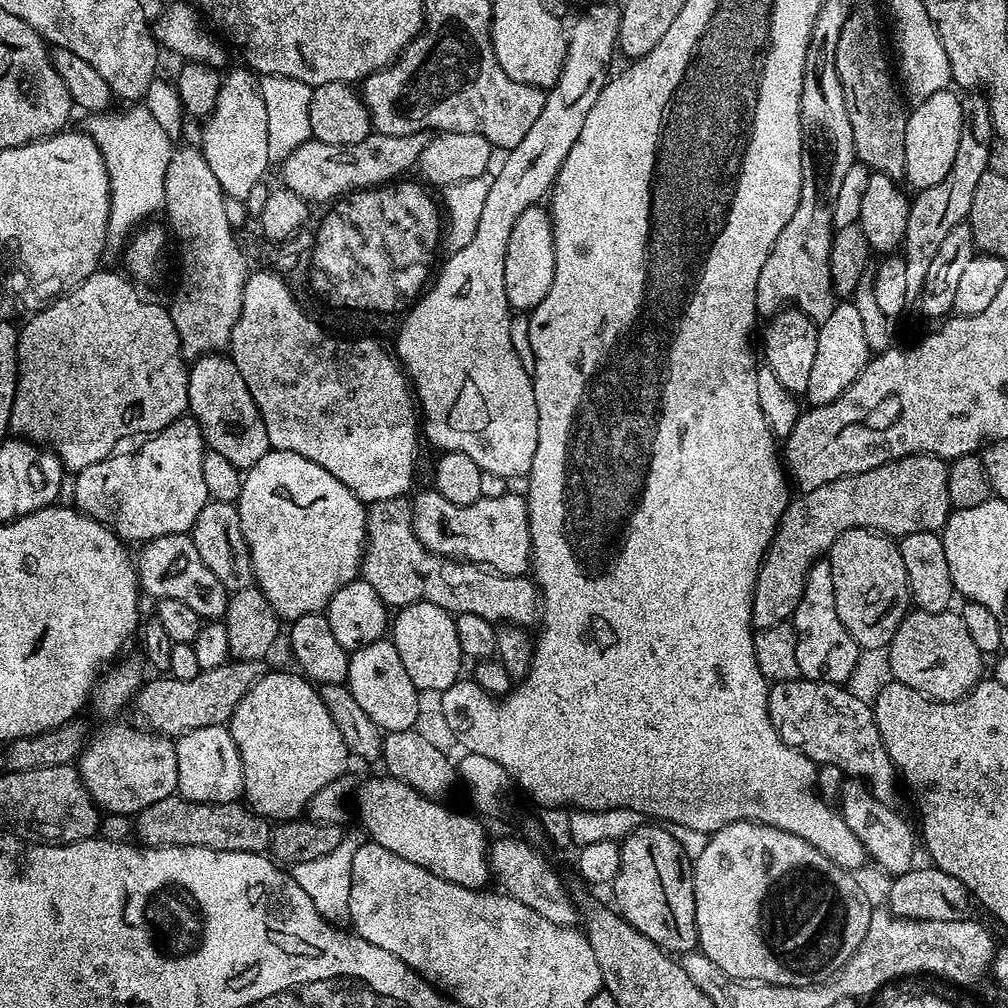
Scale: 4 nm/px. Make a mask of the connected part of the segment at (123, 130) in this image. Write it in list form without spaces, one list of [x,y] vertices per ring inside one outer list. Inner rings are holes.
[[[124,106],[121,112],[109,110],[93,112],[87,117],[86,135],[98,146],[104,159],[108,175],[108,241],[109,245],[123,249],[126,241],[152,216],[159,213],[164,206],[164,183],[166,182],[166,166],[170,166],[170,158],[174,151],[174,141],[166,136],[157,119],[145,106]]]

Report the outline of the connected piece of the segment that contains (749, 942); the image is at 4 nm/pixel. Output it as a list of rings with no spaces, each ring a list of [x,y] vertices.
[[[736,820],[733,824],[722,826],[716,832],[709,835],[706,842],[706,850],[702,850],[702,854],[696,861],[692,869],[692,885],[694,886],[694,906],[696,907],[696,925],[698,926],[698,938],[700,939],[698,948],[704,953],[706,958],[710,958],[710,962],[714,962],[714,966],[718,966],[718,970],[722,970],[727,976],[733,976],[735,980],[761,980],[762,982],[770,982],[771,984],[781,984],[782,986],[806,986],[807,984],[823,984],[825,980],[829,980],[831,976],[843,968],[846,961],[858,950],[858,946],[862,946],[862,938],[866,938],[866,929],[870,927],[870,918],[874,911],[874,904],[868,901],[868,896],[864,893],[864,888],[855,880],[853,873],[849,869],[838,866],[830,858],[826,858],[826,854],[822,854],[814,846],[810,846],[808,840],[798,838],[794,834],[790,834],[786,830],[778,830],[774,826],[766,826],[758,824],[754,820]]]

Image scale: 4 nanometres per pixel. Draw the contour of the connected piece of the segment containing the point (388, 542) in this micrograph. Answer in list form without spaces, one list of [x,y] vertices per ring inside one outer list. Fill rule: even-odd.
[[[399,496],[398,498],[386,498],[385,500],[379,500],[373,504],[367,505],[366,508],[368,514],[368,521],[366,522],[366,530],[368,535],[364,538],[364,554],[360,558],[360,571],[359,575],[370,586],[374,586],[374,590],[378,594],[378,598],[382,598],[382,602],[387,604],[389,609],[399,610],[405,608],[408,604],[414,602],[430,602],[434,606],[442,606],[447,612],[469,612],[470,614],[478,614],[478,618],[486,618],[493,622],[503,622],[505,624],[518,624],[521,626],[532,626],[532,623],[537,623],[538,620],[538,589],[536,581],[529,578],[527,575],[523,576],[499,576],[494,571],[491,571],[479,564],[470,564],[463,560],[453,560],[451,556],[439,556],[430,551],[426,546],[422,546],[422,542],[416,536],[416,531],[412,525],[412,502],[408,496]]]

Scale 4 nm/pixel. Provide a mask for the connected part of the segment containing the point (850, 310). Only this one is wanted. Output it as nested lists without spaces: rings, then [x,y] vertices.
[[[850,302],[833,303],[830,318],[819,321],[818,350],[814,350],[814,367],[810,369],[810,382],[806,399],[809,405],[829,404],[834,402],[862,374],[868,365],[870,353],[858,310]]]

